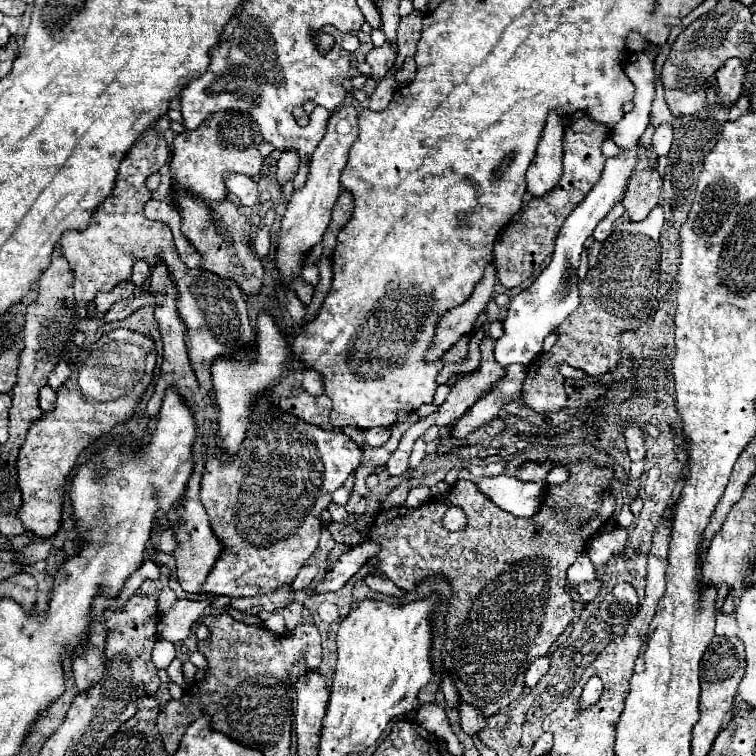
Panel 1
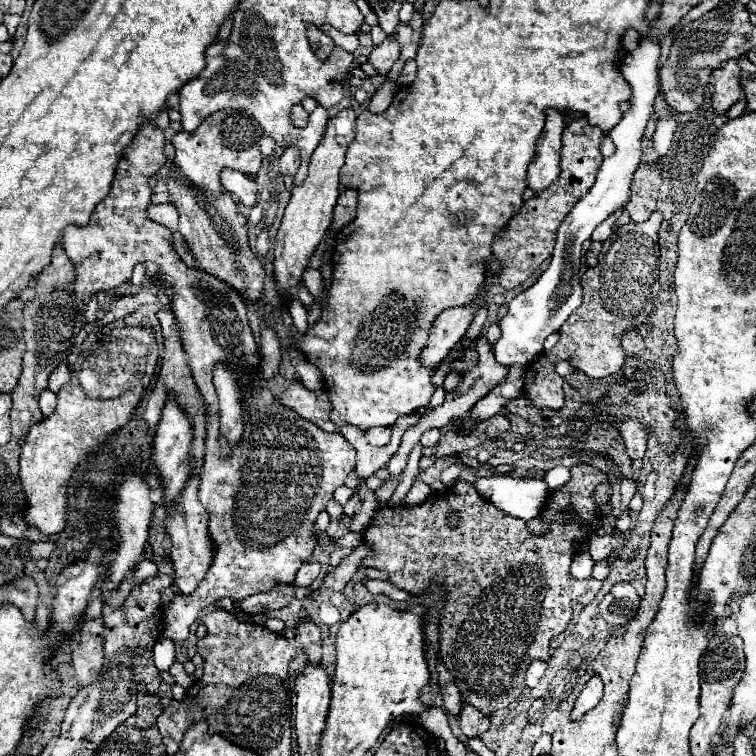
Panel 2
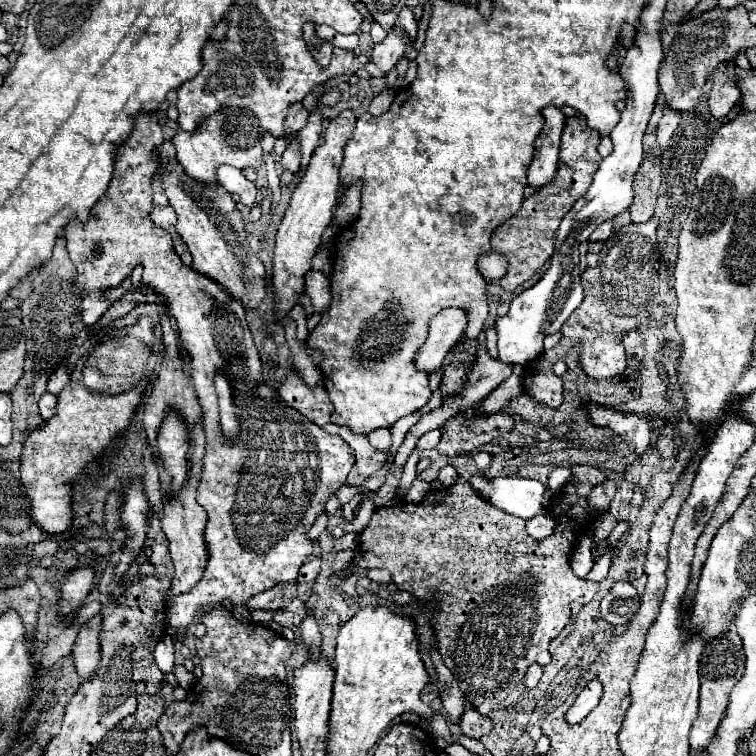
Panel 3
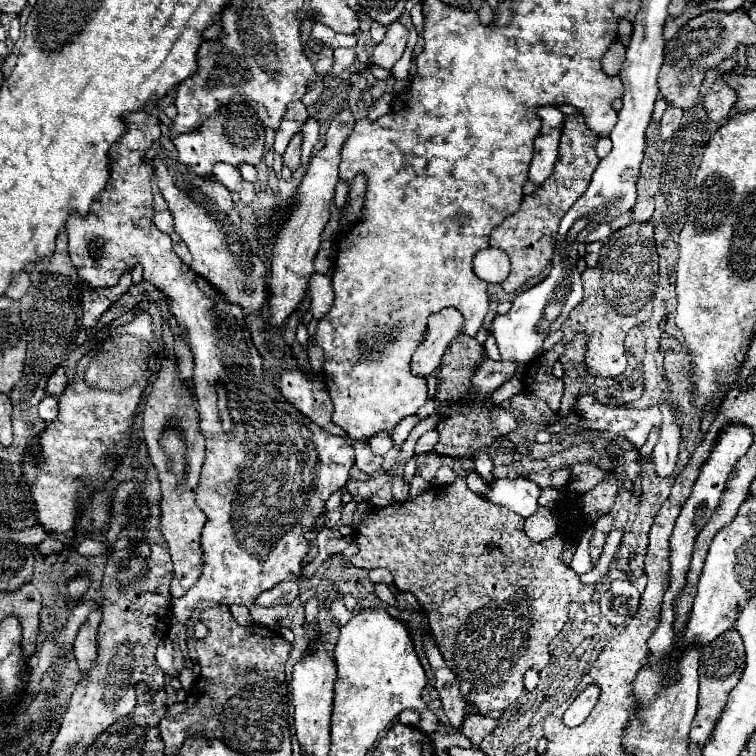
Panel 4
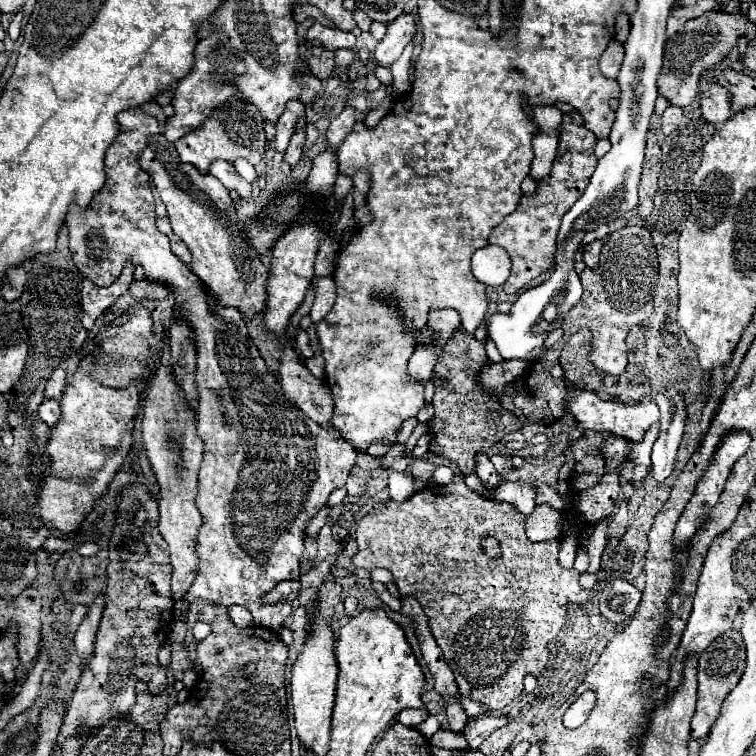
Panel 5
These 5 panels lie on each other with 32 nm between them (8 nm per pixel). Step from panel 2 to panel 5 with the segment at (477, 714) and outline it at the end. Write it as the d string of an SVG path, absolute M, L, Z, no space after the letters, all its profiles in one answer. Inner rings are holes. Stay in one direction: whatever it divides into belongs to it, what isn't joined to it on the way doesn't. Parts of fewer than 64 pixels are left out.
M482 716L482 718L478 718L478 720L468 722L468 728L464 728L464 738L468 740L466 750L478 750L484 738L488 738L494 730L506 726L508 722L510 722L508 716L500 716L500 718Z

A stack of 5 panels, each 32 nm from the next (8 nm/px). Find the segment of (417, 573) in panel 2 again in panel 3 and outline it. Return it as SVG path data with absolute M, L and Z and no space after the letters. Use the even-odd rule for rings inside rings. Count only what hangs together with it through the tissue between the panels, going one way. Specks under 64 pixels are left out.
M572 466L570 482L556 496L556 530L552 536L538 542L526 534L523 519L492 506L480 498L464 478L458 478L448 490L430 490L418 504L400 502L376 508L368 526L360 532L360 554L352 562L368 570L386 568L392 572L392 582L398 590L406 590L422 602L438 602L438 612L434 608L430 620L444 664L456 676L466 702L480 714L490 714L494 710L508 708L522 694L524 672L530 664L546 666L550 662L552 654L548 646L568 624L570 604L590 602L598 590L598 584L588 584L574 576L566 556L574 550L574 544L582 532L594 526L586 494L604 480L604 472L594 466Z

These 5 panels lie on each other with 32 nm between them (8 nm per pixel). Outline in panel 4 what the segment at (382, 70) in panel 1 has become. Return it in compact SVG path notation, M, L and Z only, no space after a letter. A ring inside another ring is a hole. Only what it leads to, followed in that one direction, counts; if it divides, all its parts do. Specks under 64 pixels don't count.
M396 20L396 24L388 26L388 32L380 44L376 44L372 52L372 60L376 66L382 66L390 70L394 62L402 56L404 48L408 44L408 28L402 20Z

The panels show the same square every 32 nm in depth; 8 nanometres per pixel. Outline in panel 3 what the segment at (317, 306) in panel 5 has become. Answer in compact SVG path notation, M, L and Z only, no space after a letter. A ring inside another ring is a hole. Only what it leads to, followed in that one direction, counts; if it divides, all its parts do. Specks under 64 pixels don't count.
M312 270L312 272L306 276L306 294L312 298L314 312L322 314L324 310L328 310L330 300L332 300L328 276L324 276L322 272Z

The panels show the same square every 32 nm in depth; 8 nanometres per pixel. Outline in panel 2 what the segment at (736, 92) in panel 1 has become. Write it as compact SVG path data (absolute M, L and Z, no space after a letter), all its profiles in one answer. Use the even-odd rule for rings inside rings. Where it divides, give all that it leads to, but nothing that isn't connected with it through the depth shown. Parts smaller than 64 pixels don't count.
M736 60L726 62L726 66L712 72L714 90L712 90L712 108L716 114L724 114L742 98L740 92L740 66Z

